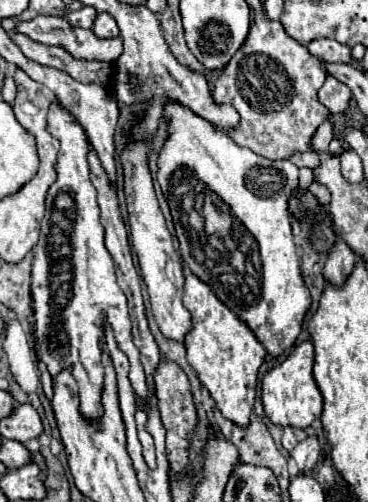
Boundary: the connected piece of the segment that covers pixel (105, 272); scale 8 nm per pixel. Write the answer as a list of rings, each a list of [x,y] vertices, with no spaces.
[[[53,102],[47,114],[49,132],[61,142],[57,154],[57,180],[49,188],[45,198],[45,216],[41,222],[41,238],[33,248],[33,270],[31,270],[31,296],[33,296],[33,310],[37,306],[37,334],[35,334],[35,348],[37,358],[43,362],[51,374],[57,378],[57,372],[63,372],[69,366],[73,378],[79,386],[79,414],[89,420],[97,422],[103,416],[101,408],[101,392],[103,392],[103,338],[105,338],[105,324],[111,326],[117,346],[125,352],[131,362],[129,368],[129,382],[133,386],[135,396],[139,398],[141,406],[135,412],[139,440],[143,444],[143,456],[149,468],[155,464],[155,446],[153,436],[147,432],[145,424],[149,420],[147,402],[149,402],[149,388],[145,380],[145,370],[141,368],[141,354],[133,344],[131,336],[131,320],[125,294],[121,292],[115,276],[113,258],[105,248],[105,230],[99,218],[99,204],[97,192],[91,184],[89,172],[89,142],[83,126],[75,120],[75,116],[63,108],[59,102]]]

